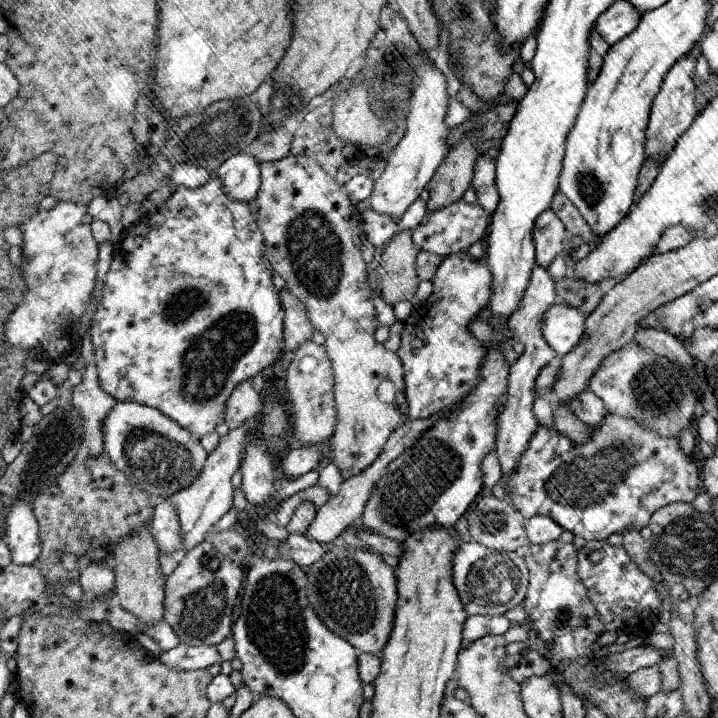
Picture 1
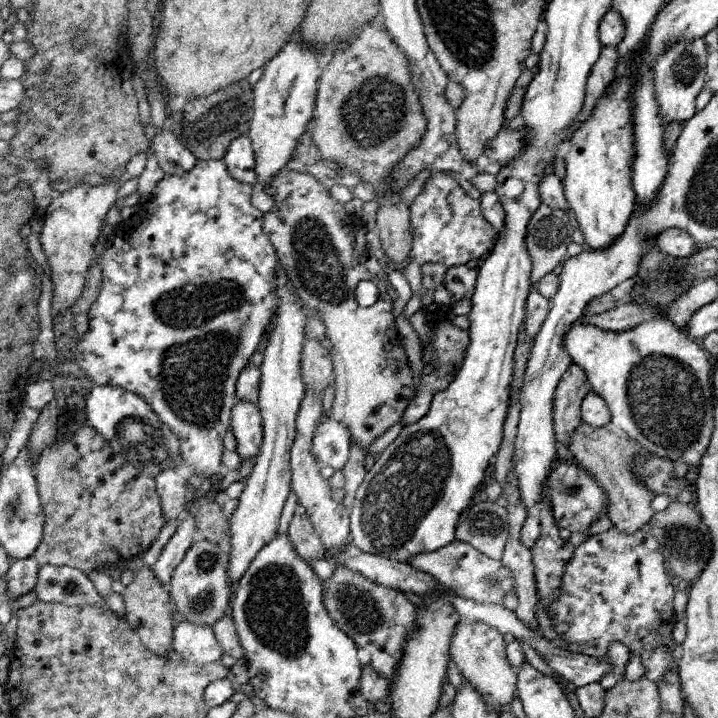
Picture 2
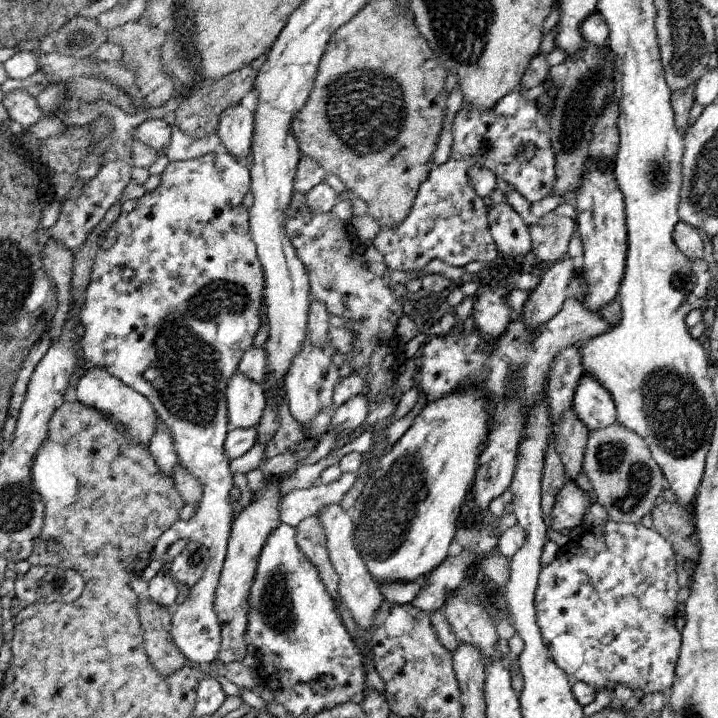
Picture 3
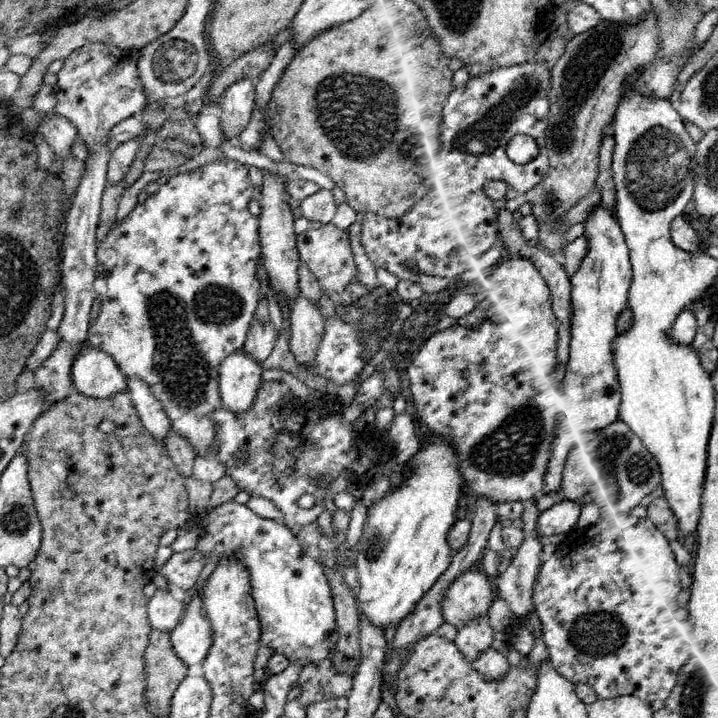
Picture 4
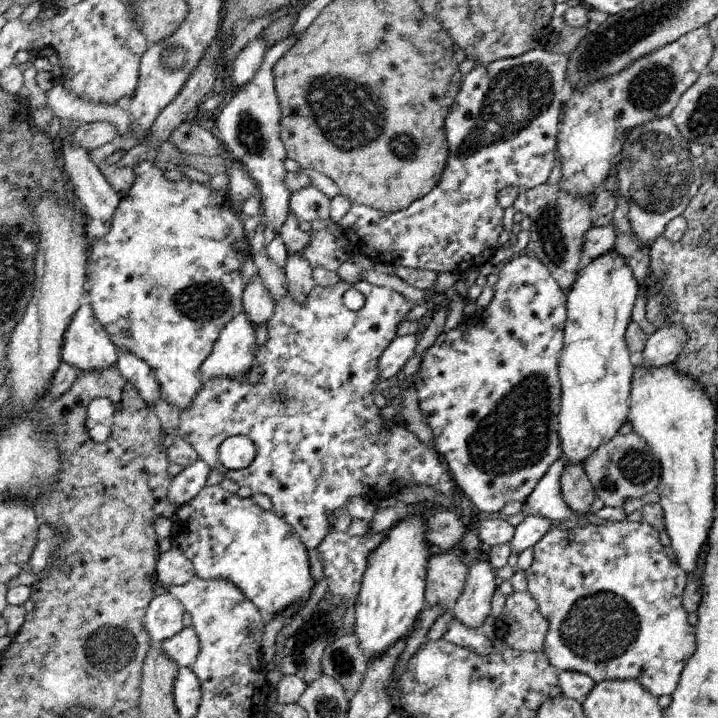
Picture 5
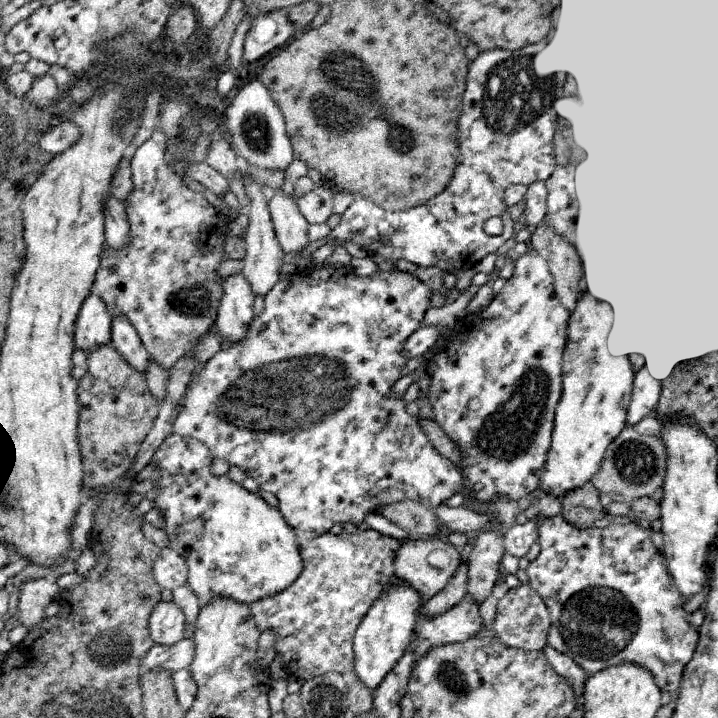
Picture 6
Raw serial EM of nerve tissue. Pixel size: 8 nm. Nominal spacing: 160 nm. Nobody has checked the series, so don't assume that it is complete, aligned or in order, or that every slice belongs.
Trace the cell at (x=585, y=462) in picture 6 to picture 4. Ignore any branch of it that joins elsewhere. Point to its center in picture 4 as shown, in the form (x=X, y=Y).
(x=592, y=399)

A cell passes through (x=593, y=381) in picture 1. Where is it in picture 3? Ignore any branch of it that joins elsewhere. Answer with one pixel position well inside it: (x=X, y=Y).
(x=657, y=372)

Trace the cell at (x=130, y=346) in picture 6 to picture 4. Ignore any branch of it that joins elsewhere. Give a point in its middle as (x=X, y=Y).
(x=156, y=419)

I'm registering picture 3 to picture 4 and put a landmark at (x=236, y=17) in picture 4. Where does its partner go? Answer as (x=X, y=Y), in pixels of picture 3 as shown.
(x=234, y=13)

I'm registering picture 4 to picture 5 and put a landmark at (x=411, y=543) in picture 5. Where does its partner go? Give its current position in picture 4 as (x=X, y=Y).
(x=413, y=547)

